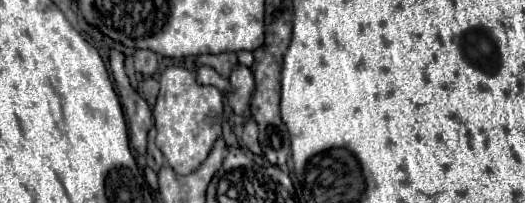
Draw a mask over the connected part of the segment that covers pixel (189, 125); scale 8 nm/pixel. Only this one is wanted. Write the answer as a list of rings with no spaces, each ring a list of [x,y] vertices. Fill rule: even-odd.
[[[178,65],[168,67],[160,77],[160,95],[154,105],[154,125],[158,131],[156,145],[162,151],[168,165],[178,175],[192,173],[194,169],[198,169],[198,165],[202,165],[202,161],[208,157],[214,141],[222,135],[222,95],[214,87],[210,89],[210,87],[198,85],[194,71],[188,71],[186,67],[178,67]]]

